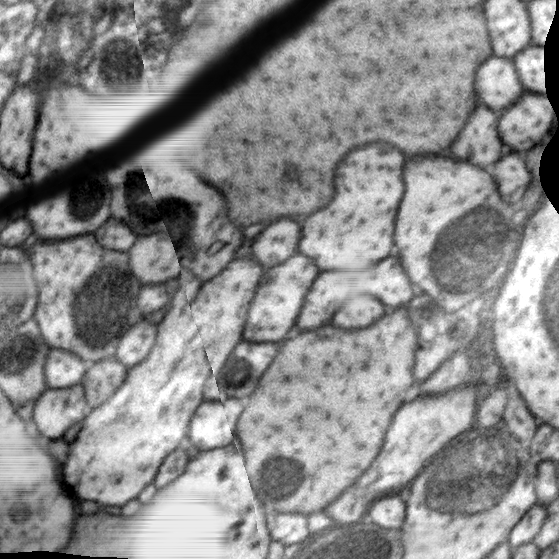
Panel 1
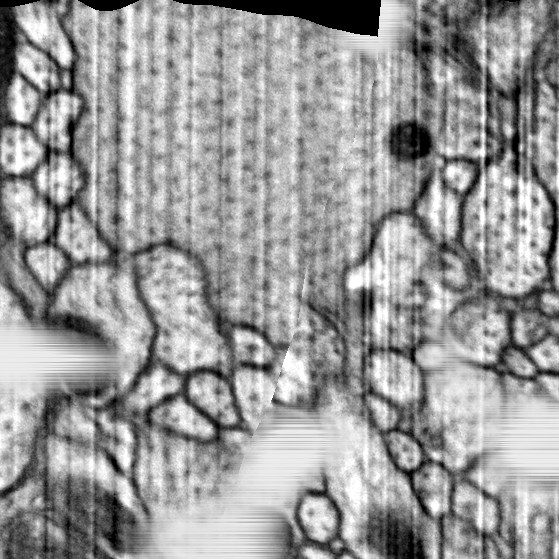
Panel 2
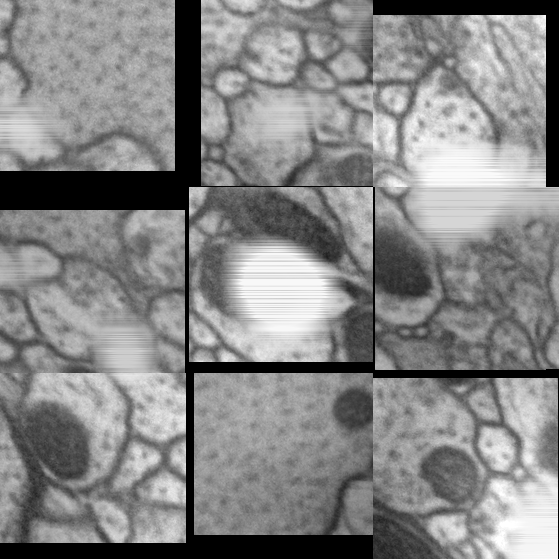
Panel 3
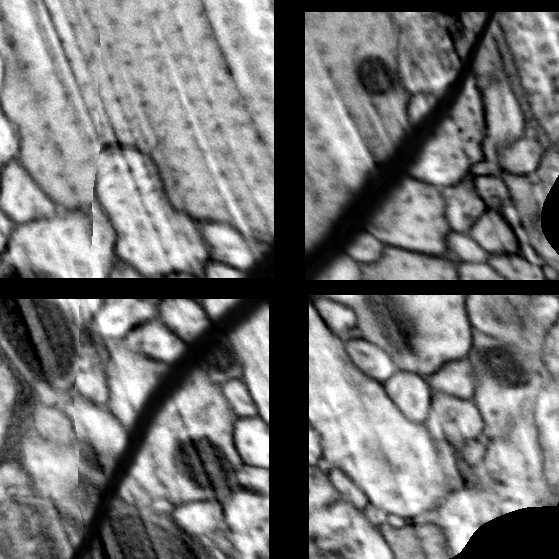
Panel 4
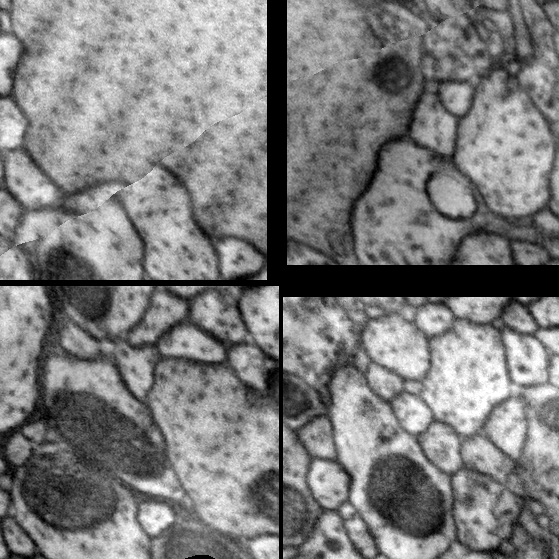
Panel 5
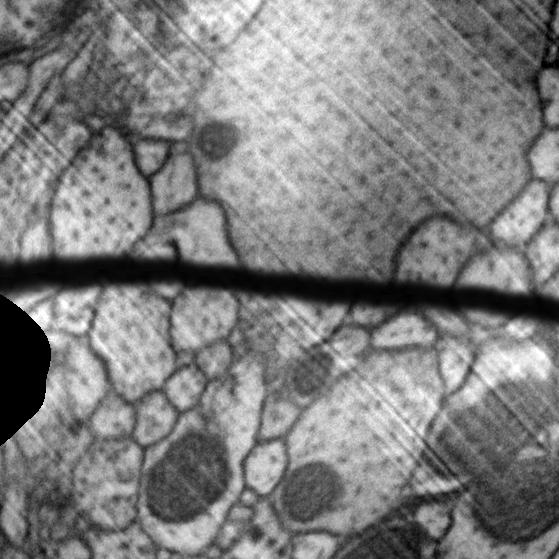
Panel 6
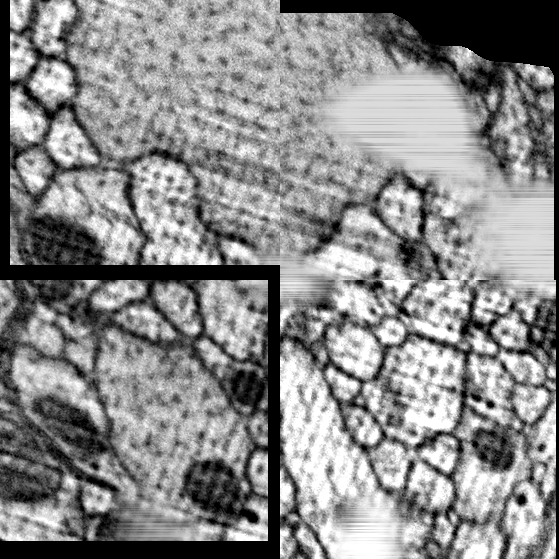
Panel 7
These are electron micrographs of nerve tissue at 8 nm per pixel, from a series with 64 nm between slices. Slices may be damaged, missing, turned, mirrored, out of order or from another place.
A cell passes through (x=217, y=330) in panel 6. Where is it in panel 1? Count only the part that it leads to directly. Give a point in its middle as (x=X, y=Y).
(x=153, y=260)

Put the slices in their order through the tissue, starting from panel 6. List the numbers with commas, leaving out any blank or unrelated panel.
6, 5, 3, 2, 7, 4, 1

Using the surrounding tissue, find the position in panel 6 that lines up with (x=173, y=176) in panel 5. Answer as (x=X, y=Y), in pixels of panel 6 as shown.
(x=412, y=232)

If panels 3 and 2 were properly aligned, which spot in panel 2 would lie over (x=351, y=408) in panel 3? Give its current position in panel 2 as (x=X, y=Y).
(x=402, y=141)

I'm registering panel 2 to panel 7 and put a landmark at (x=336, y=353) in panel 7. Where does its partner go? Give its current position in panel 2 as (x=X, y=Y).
(x=376, y=378)

